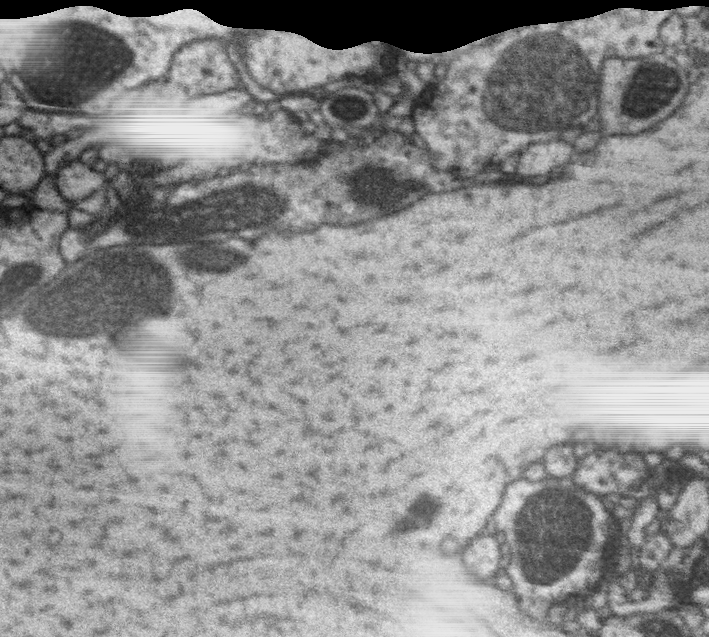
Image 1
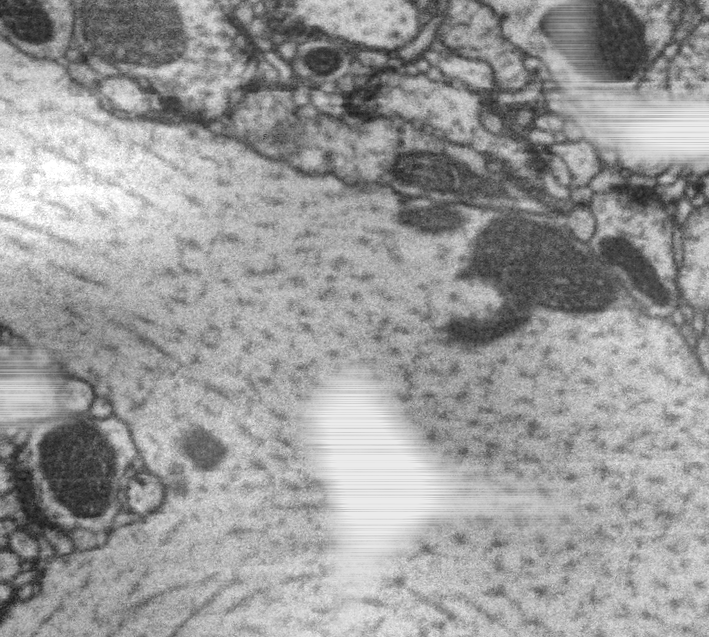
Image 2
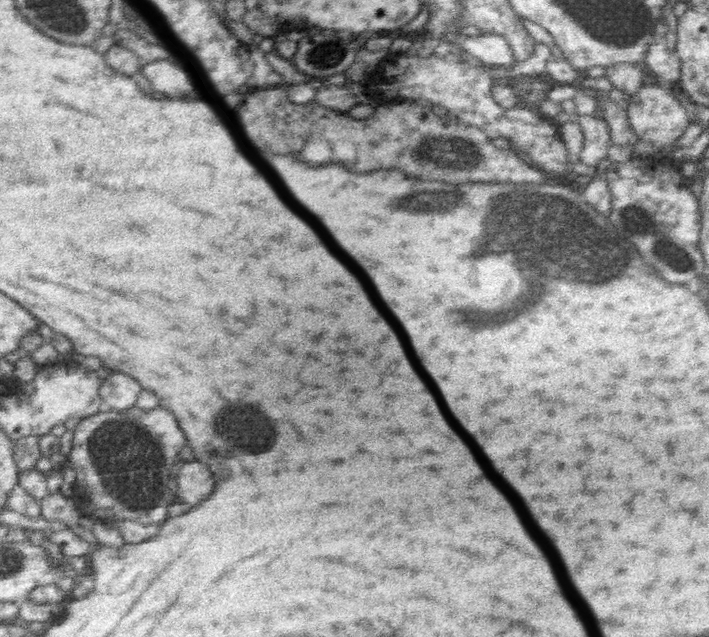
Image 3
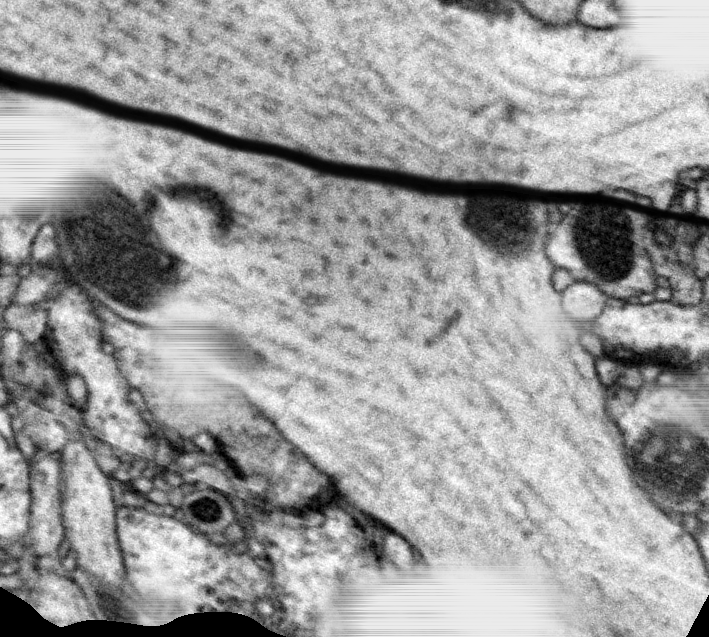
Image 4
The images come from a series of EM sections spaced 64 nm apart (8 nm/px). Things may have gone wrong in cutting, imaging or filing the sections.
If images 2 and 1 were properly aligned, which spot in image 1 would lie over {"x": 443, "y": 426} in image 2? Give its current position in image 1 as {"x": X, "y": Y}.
{"x": 192, "y": 463}

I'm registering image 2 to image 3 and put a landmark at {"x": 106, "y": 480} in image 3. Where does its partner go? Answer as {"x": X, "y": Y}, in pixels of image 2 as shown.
{"x": 56, "y": 484}

